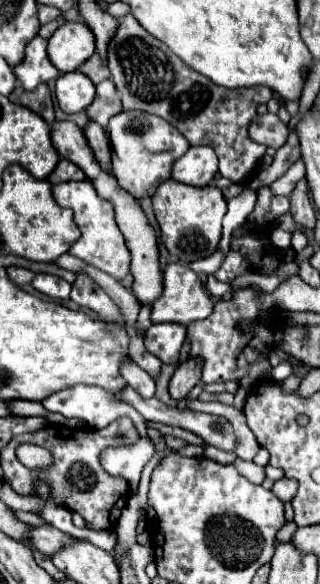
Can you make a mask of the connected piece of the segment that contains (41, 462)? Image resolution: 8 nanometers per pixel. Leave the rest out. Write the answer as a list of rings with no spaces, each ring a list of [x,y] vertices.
[[[20,445],[18,447],[18,461],[22,461],[22,465],[26,465],[28,469],[48,469],[50,467],[50,453],[42,447],[36,447],[36,445]]]

